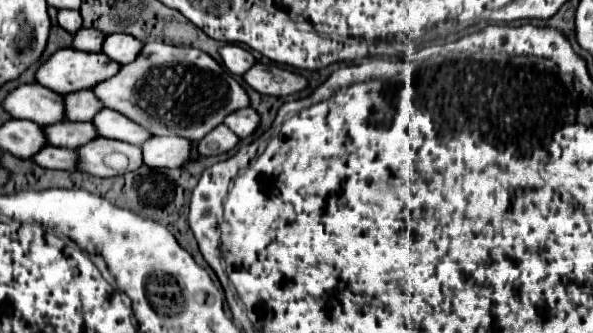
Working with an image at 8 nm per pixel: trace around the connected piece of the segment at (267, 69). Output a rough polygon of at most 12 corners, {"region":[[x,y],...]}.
{"region":[[259,64],[243,74],[253,90],[287,96],[307,86],[303,76],[275,64]]}

